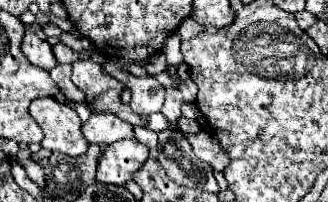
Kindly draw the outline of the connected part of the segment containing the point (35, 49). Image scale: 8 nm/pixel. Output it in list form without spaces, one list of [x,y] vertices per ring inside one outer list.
[[[31,30],[25,32],[21,50],[23,50],[23,54],[29,58],[31,64],[35,64],[35,66],[39,66],[39,68],[43,68],[43,70],[51,70],[51,68],[57,66],[57,60],[55,60],[55,56],[53,56],[51,46],[49,46],[45,40],[41,40],[41,38],[39,38],[35,32],[31,32]]]

